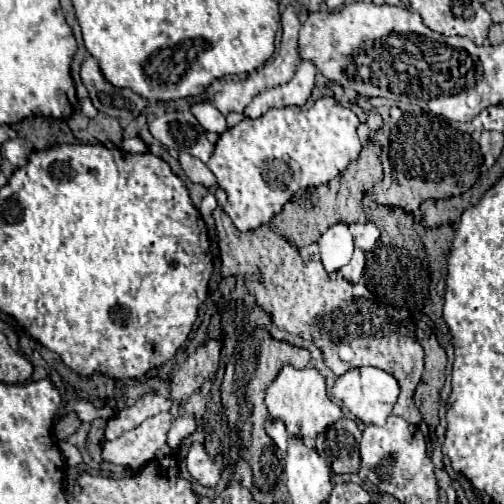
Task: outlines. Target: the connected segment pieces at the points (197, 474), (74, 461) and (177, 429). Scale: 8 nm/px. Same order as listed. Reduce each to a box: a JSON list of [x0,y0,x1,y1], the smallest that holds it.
[[186,445,224,487],[59,441,82,467],[168,413,198,449]]

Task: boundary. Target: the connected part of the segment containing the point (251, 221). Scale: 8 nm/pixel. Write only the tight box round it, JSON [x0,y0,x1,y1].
[208,97,362,231]

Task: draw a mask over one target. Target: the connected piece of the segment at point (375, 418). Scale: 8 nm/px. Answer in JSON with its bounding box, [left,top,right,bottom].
[332,367,400,427]

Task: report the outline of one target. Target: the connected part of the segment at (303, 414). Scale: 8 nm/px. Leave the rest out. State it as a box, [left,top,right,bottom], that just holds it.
[266,365,342,439]

